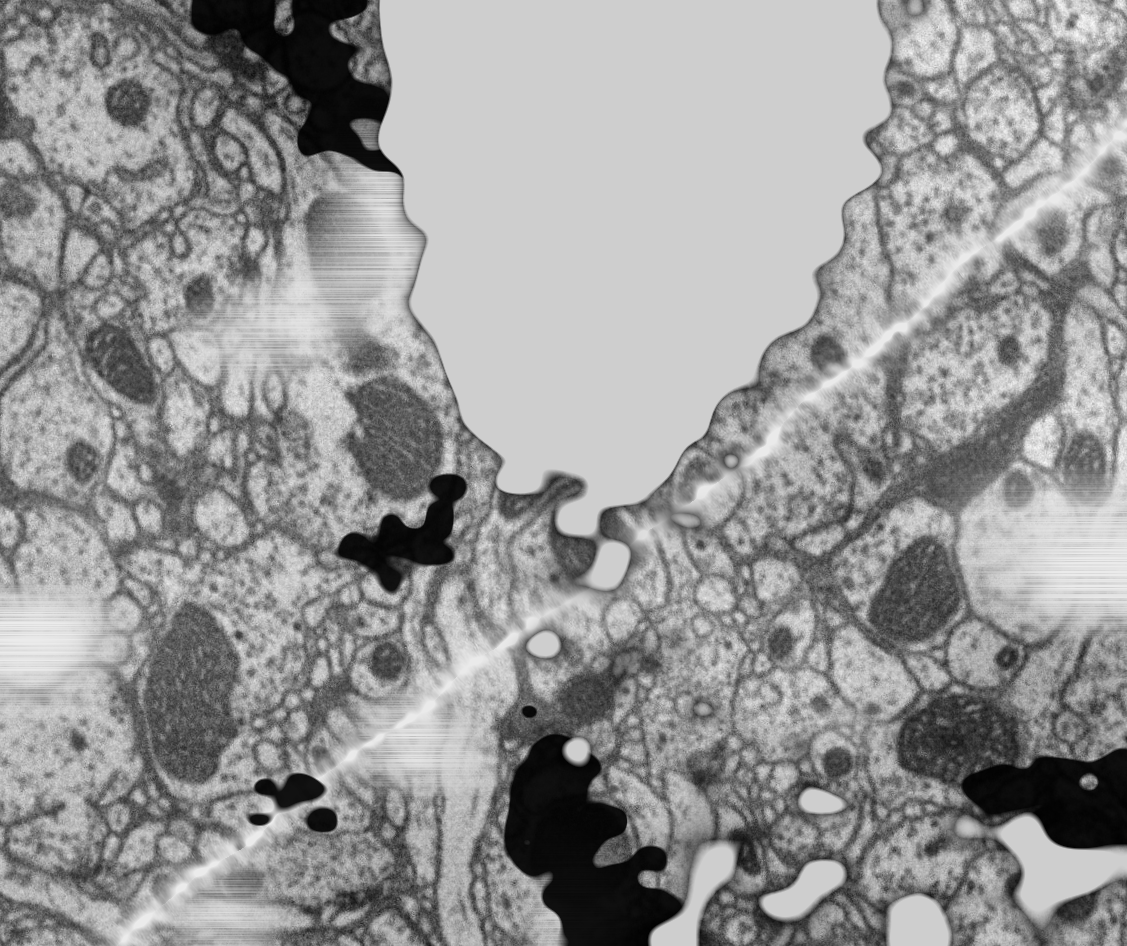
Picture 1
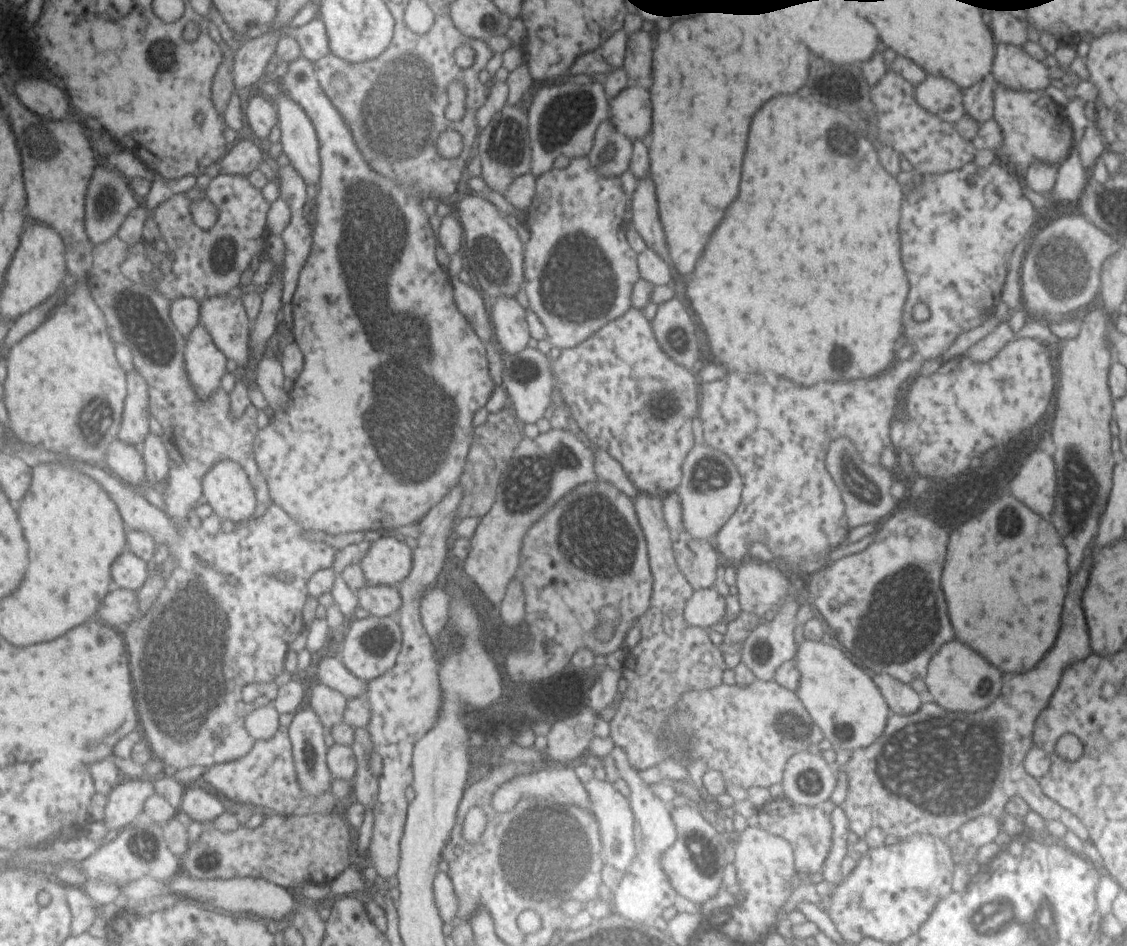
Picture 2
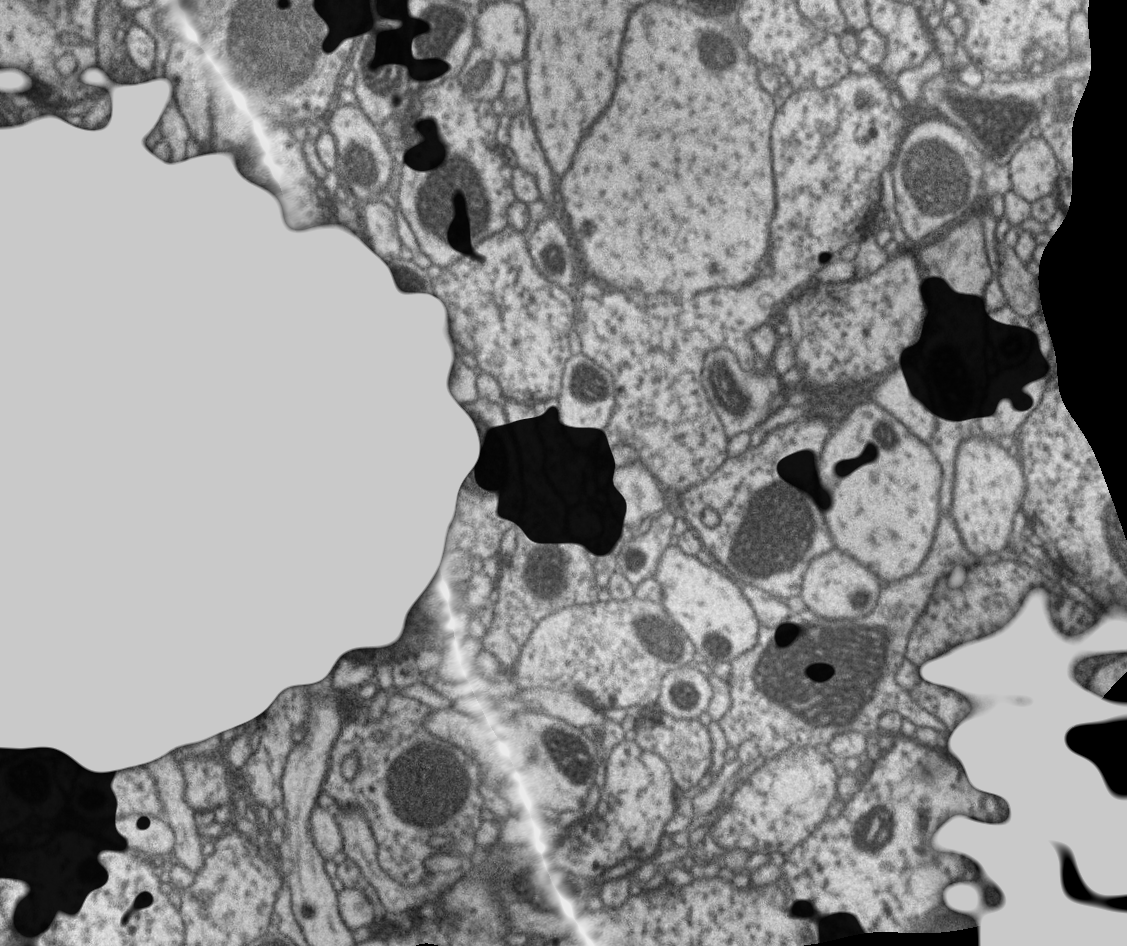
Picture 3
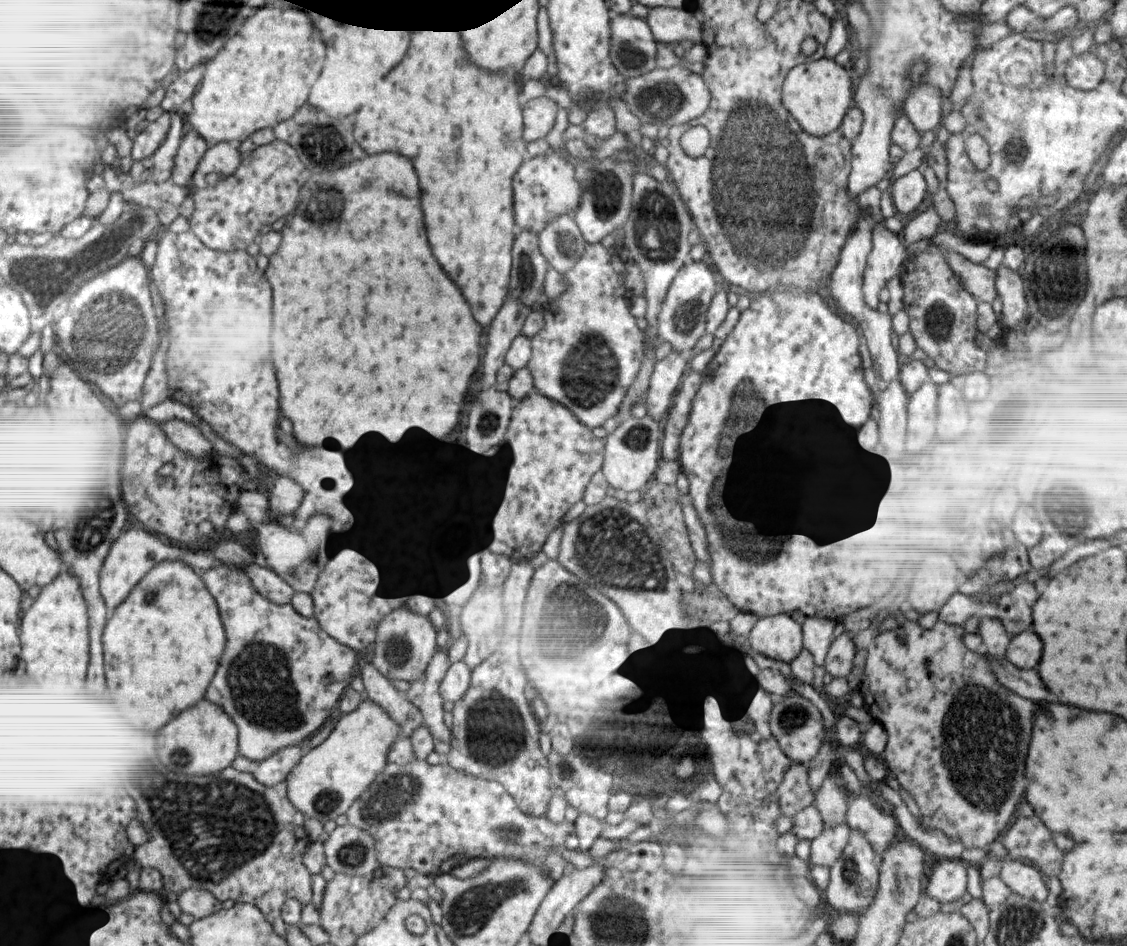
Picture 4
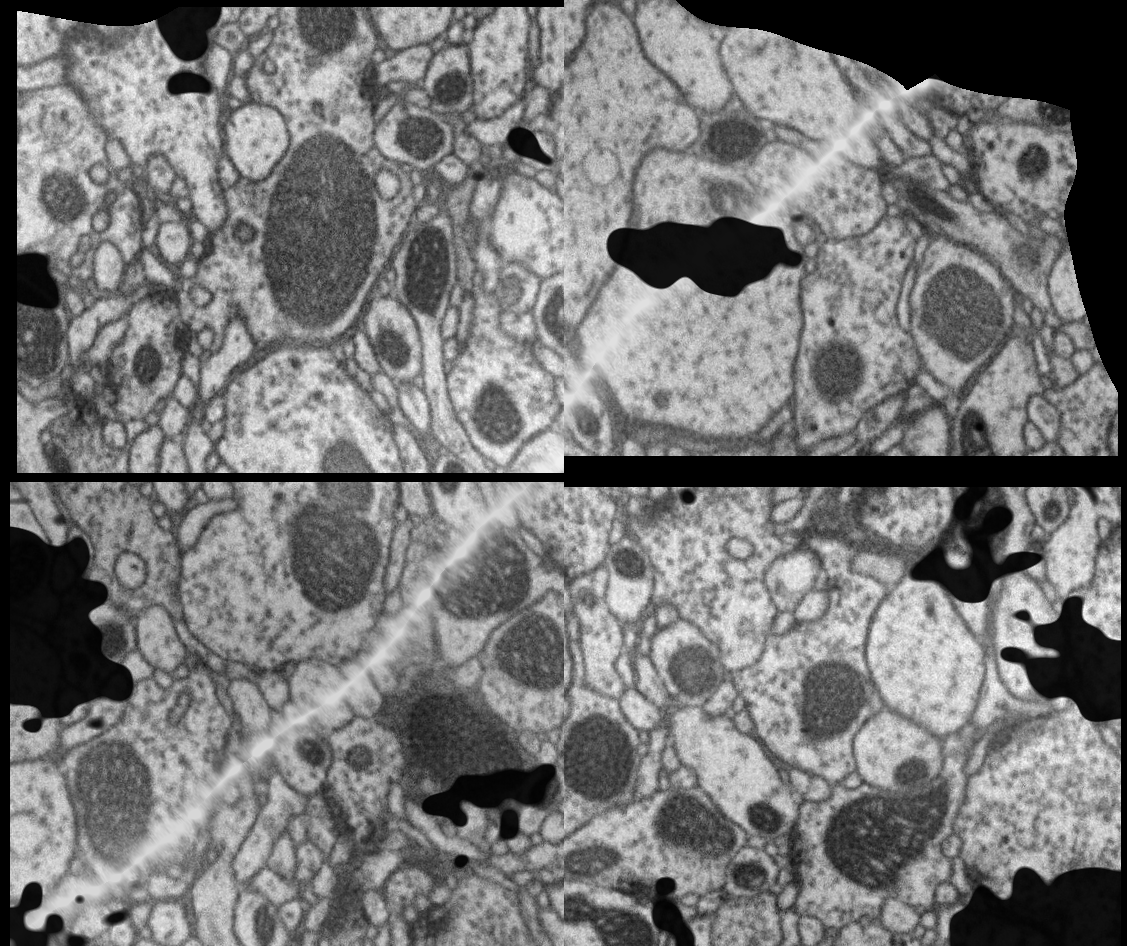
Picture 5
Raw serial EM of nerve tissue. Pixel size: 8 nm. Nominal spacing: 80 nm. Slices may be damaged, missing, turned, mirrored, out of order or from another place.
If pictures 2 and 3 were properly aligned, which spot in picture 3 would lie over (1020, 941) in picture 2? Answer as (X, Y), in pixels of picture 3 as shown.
(896, 855)

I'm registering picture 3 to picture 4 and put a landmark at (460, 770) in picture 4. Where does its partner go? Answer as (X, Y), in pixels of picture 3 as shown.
(578, 609)

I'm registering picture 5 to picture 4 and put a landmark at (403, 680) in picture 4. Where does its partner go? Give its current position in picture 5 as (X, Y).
(688, 705)

